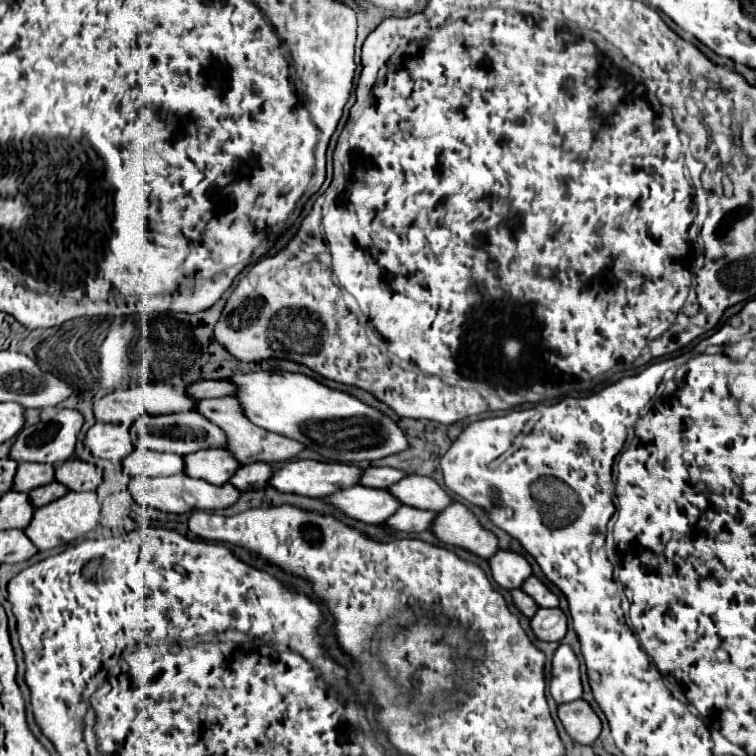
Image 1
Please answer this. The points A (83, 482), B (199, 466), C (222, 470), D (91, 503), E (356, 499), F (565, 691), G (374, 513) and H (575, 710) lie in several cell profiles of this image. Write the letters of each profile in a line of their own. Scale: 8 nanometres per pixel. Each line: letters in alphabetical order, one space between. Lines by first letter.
A
B C
D
E G
F
H

